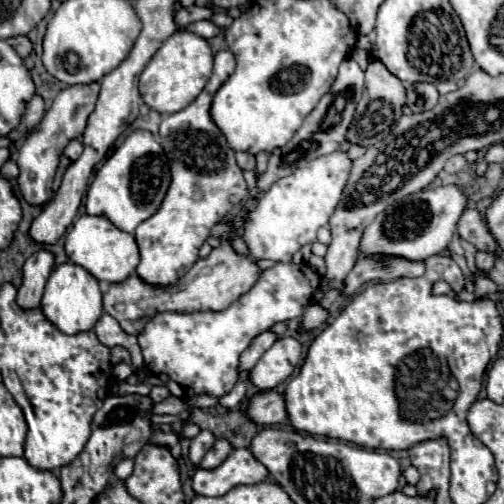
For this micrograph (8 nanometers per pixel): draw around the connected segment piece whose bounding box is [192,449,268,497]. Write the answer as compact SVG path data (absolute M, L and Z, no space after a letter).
M234 449L216 469L198 467L192 477L192 489L198 495L220 497L236 485L262 483L266 477L268 469L252 455L250 449Z

